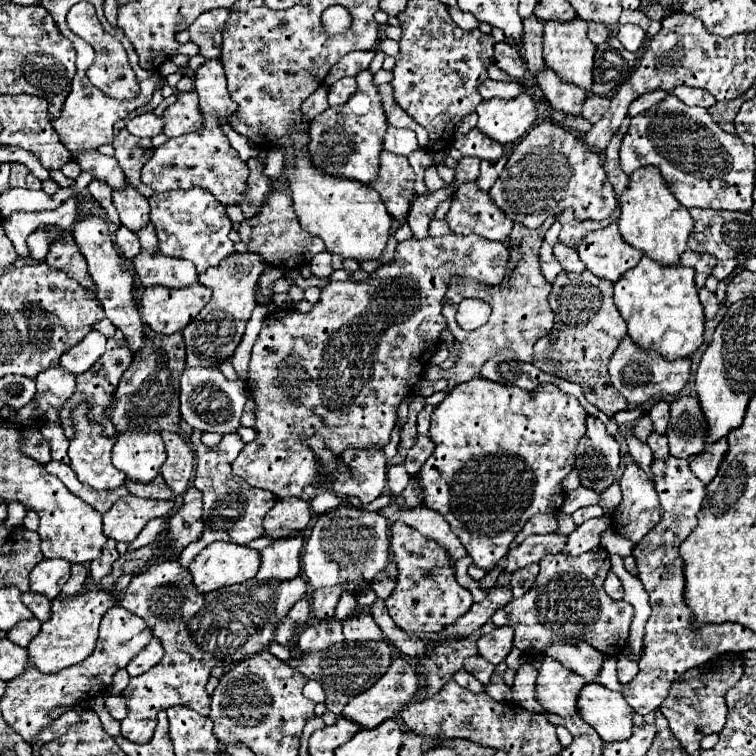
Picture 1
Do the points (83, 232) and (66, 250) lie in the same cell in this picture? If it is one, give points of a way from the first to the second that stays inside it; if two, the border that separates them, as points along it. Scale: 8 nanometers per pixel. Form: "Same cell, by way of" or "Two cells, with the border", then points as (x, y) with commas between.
Two cells, with the border (72, 232), (80, 252), (83, 253), (87, 260), (89, 275), (96, 285), (96, 294)

